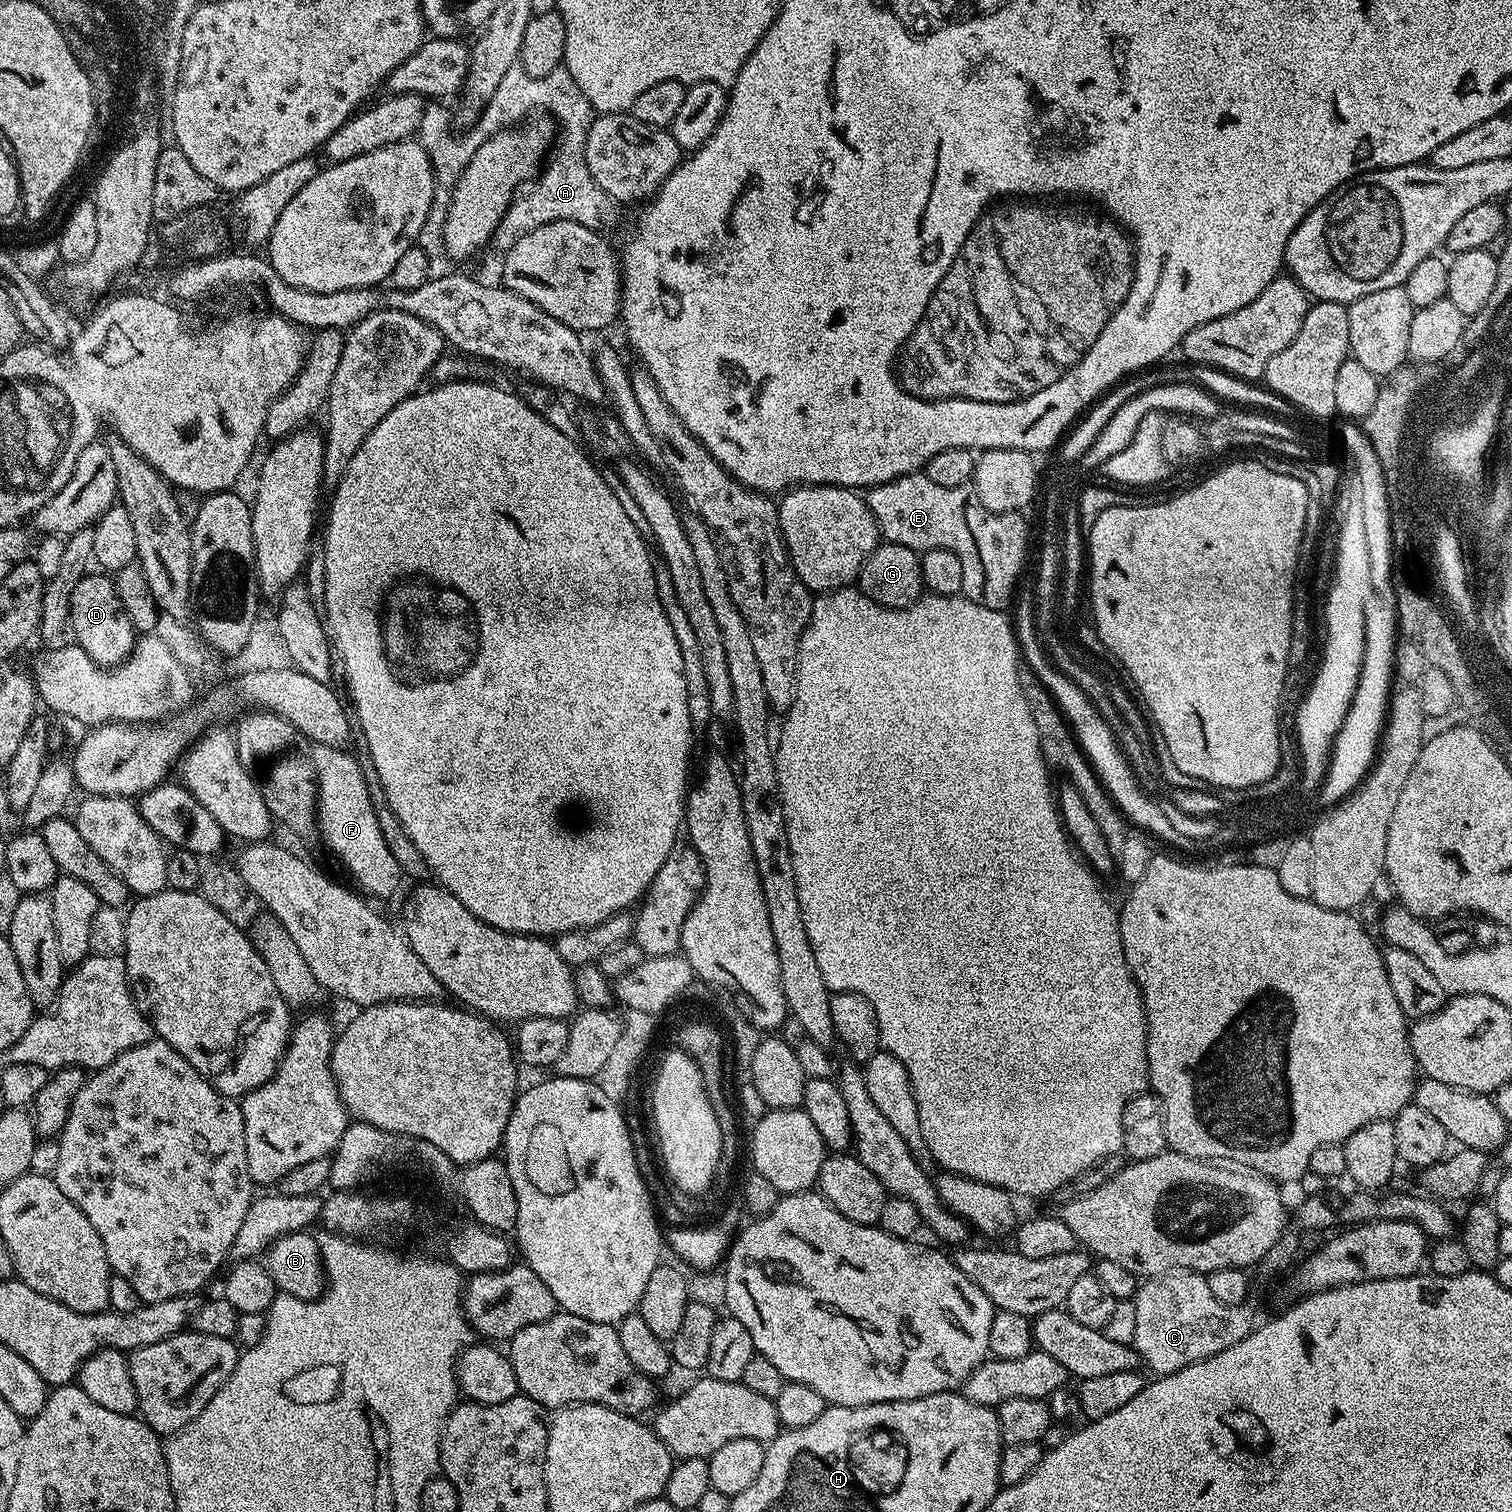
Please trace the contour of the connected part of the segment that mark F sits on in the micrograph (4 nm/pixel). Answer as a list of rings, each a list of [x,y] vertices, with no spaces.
[[[317,747],[314,759],[318,836],[324,839],[325,846],[334,855],[340,856],[345,870],[356,879],[357,889],[363,890],[369,897],[394,895],[402,881],[402,873],[394,854],[390,854],[390,846],[386,846],[386,838],[382,838],[382,830],[370,802],[370,790],[366,786],[366,778],[362,778],[356,756],[344,748]]]

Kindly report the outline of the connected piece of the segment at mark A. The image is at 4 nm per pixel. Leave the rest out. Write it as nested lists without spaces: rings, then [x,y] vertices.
[[[519,66],[506,70],[502,82],[498,82],[498,90],[494,90],[484,111],[475,117],[473,124],[476,125],[466,129],[461,136],[452,132],[452,120],[440,104],[443,103],[432,102],[425,107],[418,133],[418,143],[428,151],[434,174],[434,198],[430,214],[426,214],[426,222],[422,222],[418,241],[418,248],[424,251],[424,256],[428,259],[429,273],[438,276],[449,275],[450,260],[444,250],[444,223],[448,203],[452,201],[452,189],[466,170],[468,160],[474,158],[474,150],[478,150],[478,146],[482,146],[482,142],[489,140],[495,132],[511,129],[533,114],[547,114],[558,131],[542,171],[527,184],[516,189],[512,204],[506,210],[500,225],[496,227],[494,244],[497,244],[500,250],[507,250],[514,246],[514,242],[518,242],[518,238],[522,238],[522,234],[538,230],[538,226],[546,226],[546,222],[563,220],[578,222],[601,234],[607,233],[606,230],[611,226],[618,211],[618,205],[600,189],[594,178],[590,178],[590,166],[586,166],[586,134],[590,134],[594,109],[586,94],[578,90],[578,82],[570,78],[563,66],[546,74],[546,78],[530,78],[530,74],[526,74],[526,70]]]

